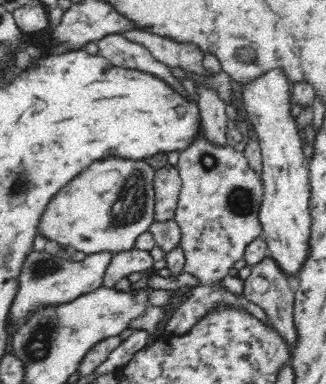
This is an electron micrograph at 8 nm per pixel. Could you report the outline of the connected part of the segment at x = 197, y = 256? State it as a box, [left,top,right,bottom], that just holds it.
[164,132,269,336]

